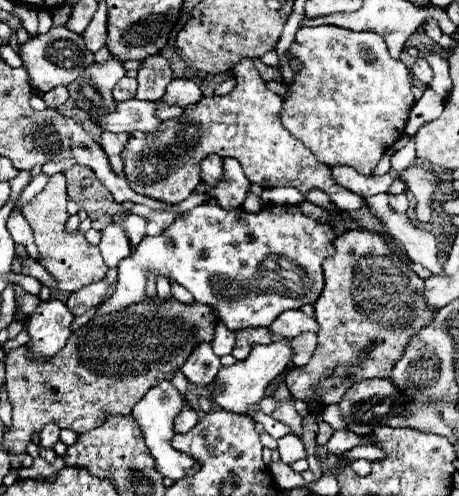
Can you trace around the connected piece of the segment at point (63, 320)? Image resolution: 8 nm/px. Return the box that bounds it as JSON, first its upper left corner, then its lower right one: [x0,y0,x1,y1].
[27,300,73,360]

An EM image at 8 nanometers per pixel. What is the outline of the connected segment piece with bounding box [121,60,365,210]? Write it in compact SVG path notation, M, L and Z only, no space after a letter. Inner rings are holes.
M241 60L233 72L237 78L237 88L233 92L201 98L197 104L185 108L179 118L165 120L159 132L133 132L129 136L121 154L129 186L137 194L177 204L199 184L199 162L203 156L219 154L223 158L237 158L249 182L263 188L293 186L301 192L319 188L337 204L339 210L357 210L365 204L361 196L341 188L333 176L329 176L329 166L317 162L315 156L285 130L281 124L283 98L267 90L253 60Z

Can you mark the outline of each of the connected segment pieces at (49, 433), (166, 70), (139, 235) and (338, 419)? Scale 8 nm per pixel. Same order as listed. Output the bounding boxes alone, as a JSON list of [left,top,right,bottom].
[[39,424,59,448],[137,54,171,98],[123,214,147,246],[323,404,346,430]]

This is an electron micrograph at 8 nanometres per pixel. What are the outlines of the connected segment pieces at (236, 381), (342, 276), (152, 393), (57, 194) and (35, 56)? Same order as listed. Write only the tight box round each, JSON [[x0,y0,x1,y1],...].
[[207,338,293,440],[285,230,435,400],[133,382,195,480],[23,174,109,292],[21,28,93,92]]

